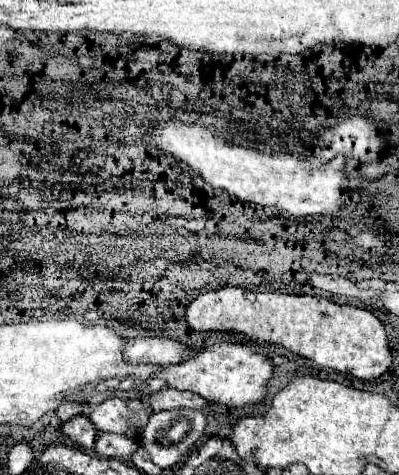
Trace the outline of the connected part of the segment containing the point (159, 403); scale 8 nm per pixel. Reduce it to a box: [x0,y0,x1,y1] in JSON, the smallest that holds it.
[149,389,209,413]

